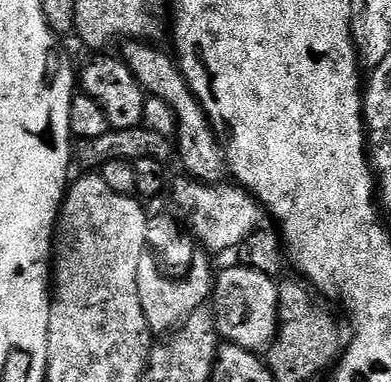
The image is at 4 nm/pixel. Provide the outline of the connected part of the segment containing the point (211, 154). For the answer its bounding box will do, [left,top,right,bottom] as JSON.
[119,40,226,183]

